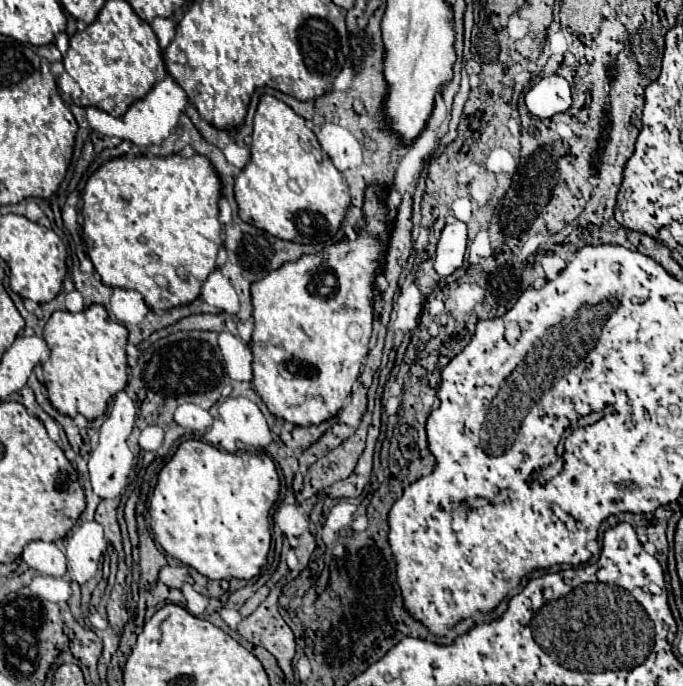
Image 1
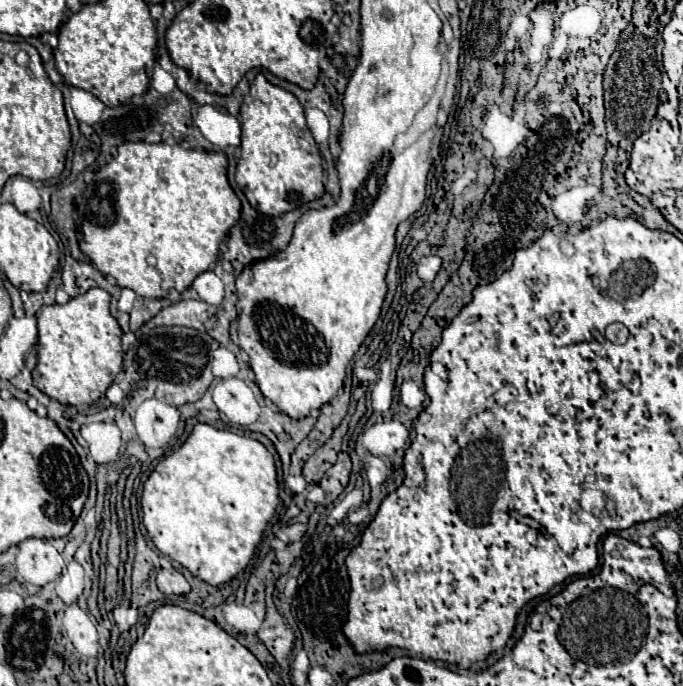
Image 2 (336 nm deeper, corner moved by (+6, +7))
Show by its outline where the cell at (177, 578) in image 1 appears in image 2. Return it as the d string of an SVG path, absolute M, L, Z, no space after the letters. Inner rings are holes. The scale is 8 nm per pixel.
M176 568L160 570L156 576L156 584L158 584L160 592L164 592L164 594L188 594L190 592L190 584Z

